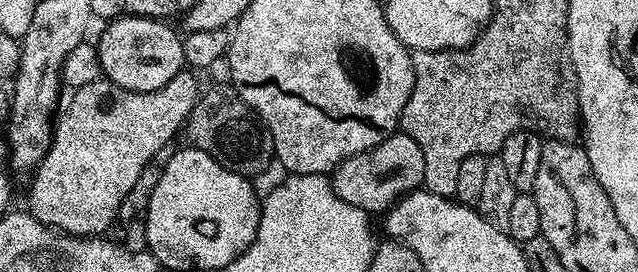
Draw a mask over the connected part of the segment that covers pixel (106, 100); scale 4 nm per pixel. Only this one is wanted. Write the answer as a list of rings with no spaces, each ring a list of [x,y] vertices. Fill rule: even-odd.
[[[181,72],[170,80],[170,84],[154,92],[130,92],[113,82],[75,87],[71,91],[72,99],[63,103],[64,111],[62,106],[55,119],[52,143],[31,175],[27,213],[63,234],[75,234],[77,238],[103,235],[107,231],[104,229],[117,221],[119,205],[134,188],[142,168],[163,145],[175,139],[179,130],[181,133],[185,129],[190,112],[202,93],[202,86],[196,83],[195,77],[195,73]]]

